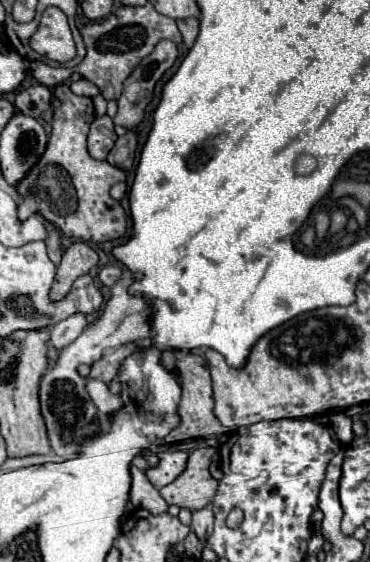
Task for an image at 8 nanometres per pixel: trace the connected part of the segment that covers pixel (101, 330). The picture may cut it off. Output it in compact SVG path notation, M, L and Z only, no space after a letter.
M123 273L111 289L111 299L105 303L103 315L61 351L57 365L41 379L41 413L47 423L51 449L61 457L73 457L73 453L77 453L77 445L81 445L81 437L89 437L89 433L93 433L93 421L97 421L97 409L85 389L85 379L77 373L77 367L81 363L91 365L101 359L105 347L117 347L126 343L147 347L154 335L149 323L151 307L145 301L137 301L137 297L129 297L129 281L133 281L133 277L129 277L129 273Z

